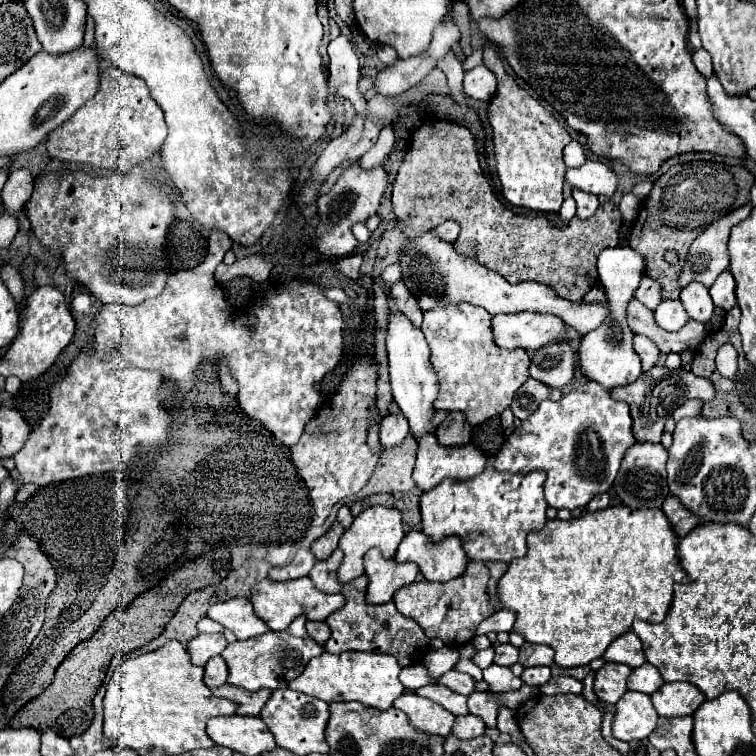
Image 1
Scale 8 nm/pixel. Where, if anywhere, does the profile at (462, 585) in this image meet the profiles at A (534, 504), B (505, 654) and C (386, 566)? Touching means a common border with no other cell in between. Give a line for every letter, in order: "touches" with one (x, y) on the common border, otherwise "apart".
A: touches (478, 560)
B: apart
C: touches (400, 588)

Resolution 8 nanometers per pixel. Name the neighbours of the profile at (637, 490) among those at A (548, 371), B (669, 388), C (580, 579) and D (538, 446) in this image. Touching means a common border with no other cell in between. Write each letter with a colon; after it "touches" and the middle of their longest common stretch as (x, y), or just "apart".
A: apart
B: touches (648, 442)
C: touches (639, 509)
D: touches (620, 463)

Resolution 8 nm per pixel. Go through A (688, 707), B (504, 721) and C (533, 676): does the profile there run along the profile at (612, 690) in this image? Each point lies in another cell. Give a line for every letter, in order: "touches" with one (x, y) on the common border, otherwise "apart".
A: apart
B: apart
C: apart

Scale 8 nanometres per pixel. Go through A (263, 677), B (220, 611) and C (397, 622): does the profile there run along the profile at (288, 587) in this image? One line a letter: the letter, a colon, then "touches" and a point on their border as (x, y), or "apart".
A: touches (289, 623)
B: touches (256, 614)
C: touches (338, 608)

